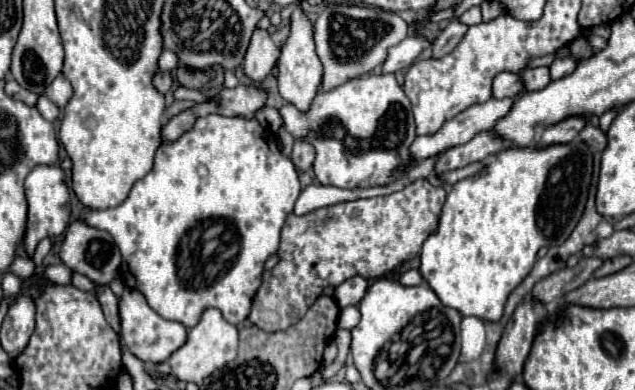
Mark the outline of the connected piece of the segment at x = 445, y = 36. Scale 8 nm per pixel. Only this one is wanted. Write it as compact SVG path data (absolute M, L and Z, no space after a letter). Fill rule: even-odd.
M456 19L450 21L446 25L446 29L438 35L438 41L432 47L432 59L440 59L440 57L448 55L460 43L460 39L466 35L466 31L468 31L468 27L464 23L456 21Z

